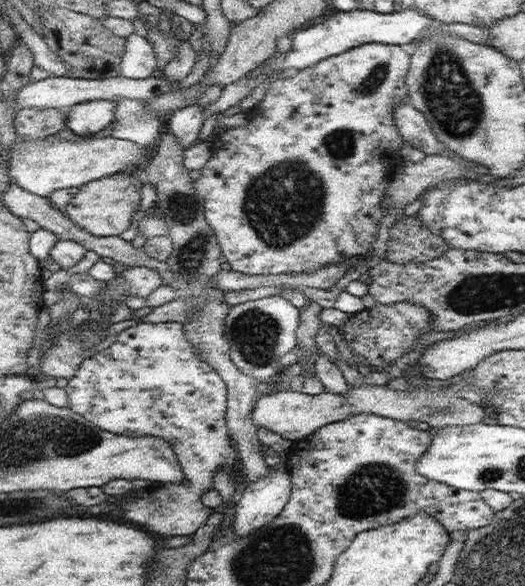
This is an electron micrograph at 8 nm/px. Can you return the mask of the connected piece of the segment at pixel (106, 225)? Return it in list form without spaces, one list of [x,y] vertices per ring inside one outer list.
[[[132,171],[115,173],[83,183],[77,194],[66,204],[64,213],[81,228],[95,236],[119,236],[133,225],[132,219],[141,204],[143,183],[131,175]]]

